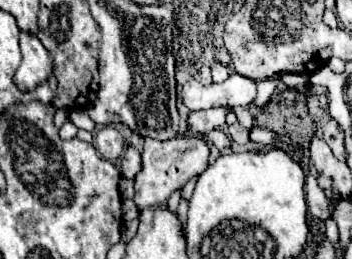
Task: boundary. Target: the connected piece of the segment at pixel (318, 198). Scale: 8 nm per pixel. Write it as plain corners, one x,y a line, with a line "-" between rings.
309,174
305,188
307,188
307,206
309,206
309,212
311,212
315,218
327,220
327,218
329,218
327,198
325,198
325,194
321,192
321,188
319,188
317,182
315,182
315,174

